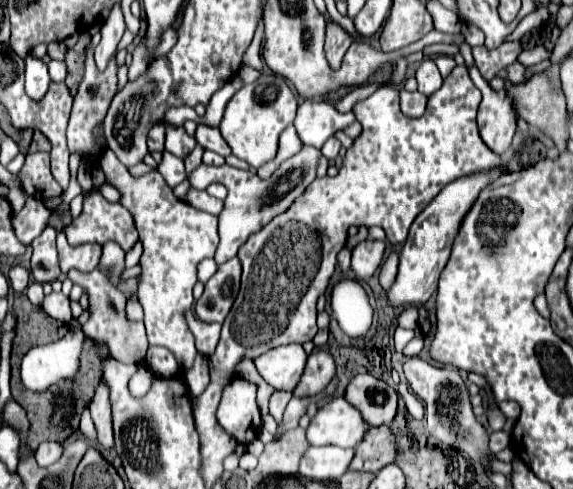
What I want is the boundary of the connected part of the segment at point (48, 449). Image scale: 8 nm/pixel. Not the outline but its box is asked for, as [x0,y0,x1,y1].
[35,442,63,466]

